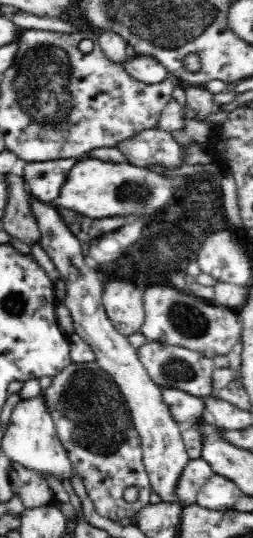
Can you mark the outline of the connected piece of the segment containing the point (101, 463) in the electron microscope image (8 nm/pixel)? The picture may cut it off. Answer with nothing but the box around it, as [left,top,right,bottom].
[42,360,152,522]

